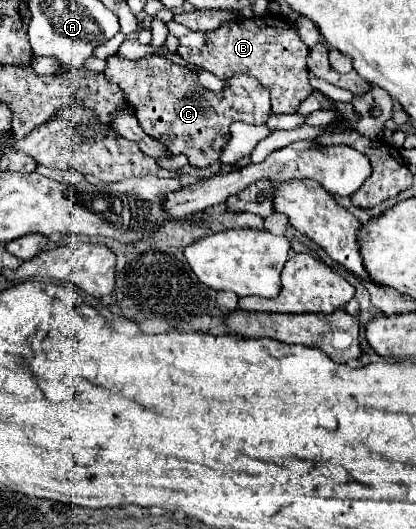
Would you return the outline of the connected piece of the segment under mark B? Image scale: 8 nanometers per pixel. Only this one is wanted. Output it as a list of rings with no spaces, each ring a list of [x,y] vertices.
[[[279,16],[251,18],[223,24],[215,32],[207,32],[209,40],[203,48],[179,46],[177,54],[199,68],[209,70],[221,80],[229,80],[235,74],[249,74],[257,78],[265,88],[269,88],[271,111],[273,114],[294,114],[299,104],[311,94],[311,84],[307,80],[307,54],[309,48],[299,40],[299,36],[289,28],[287,20]]]

